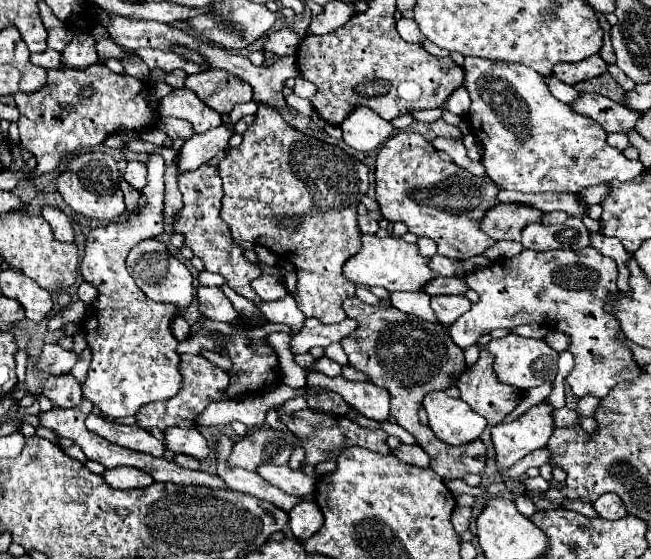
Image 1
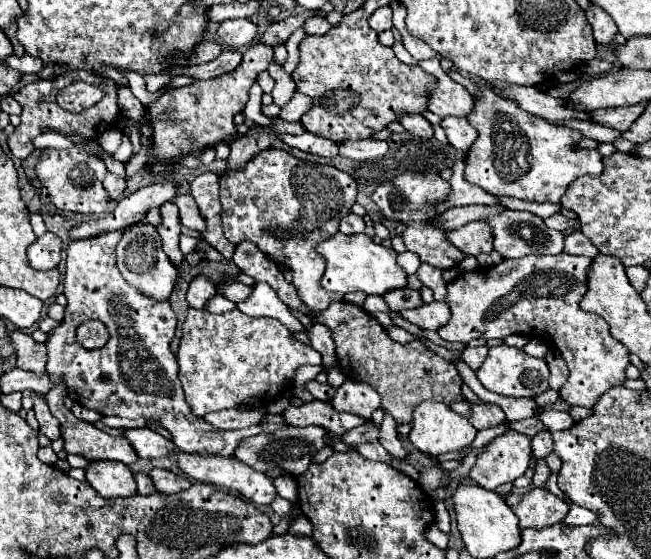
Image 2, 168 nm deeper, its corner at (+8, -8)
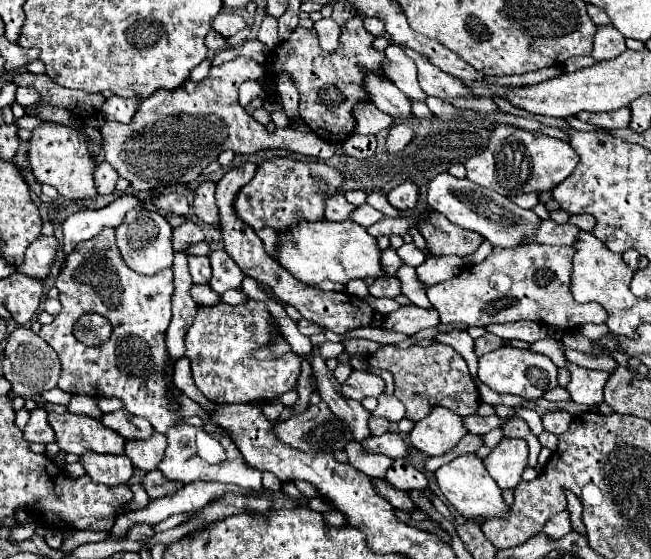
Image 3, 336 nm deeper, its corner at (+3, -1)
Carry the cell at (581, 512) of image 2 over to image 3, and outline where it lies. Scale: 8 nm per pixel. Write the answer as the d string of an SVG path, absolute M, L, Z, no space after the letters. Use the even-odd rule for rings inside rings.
M561 511L559 515L555 515L553 519L549 519L549 521L547 521L547 525L543 527L543 531L541 531L541 533L545 533L545 535L549 535L549 537L559 539L559 537L567 535L567 533L569 533L569 529L571 529L571 513L569 513L569 511Z

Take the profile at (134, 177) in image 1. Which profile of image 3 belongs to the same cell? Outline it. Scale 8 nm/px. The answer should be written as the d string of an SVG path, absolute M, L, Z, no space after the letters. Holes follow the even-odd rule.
M107 161L99 163L99 167L95 171L95 185L99 187L99 193L103 193L103 195L113 193L117 179L119 179L119 173Z

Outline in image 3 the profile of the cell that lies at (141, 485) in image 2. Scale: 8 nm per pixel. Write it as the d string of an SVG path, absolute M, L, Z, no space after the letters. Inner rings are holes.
M133 484L130 486L130 489L134 494L133 499L131 500L131 503L129 503L129 505L123 509L121 514L127 513L129 510L135 511L143 509L143 507L147 506L150 501L148 494L142 484Z

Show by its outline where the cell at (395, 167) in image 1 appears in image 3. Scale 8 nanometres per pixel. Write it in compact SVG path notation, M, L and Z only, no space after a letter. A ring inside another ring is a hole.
M405 181L399 187L395 187L393 191L389 191L387 201L399 211L413 209L417 205L417 201L419 201L419 187L415 183L411 183L411 181Z

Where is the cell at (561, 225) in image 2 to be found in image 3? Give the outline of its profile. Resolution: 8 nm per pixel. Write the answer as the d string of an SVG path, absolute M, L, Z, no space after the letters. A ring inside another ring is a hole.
M571 215L569 223L575 225L575 227L581 227L583 231L591 231L593 225L595 225L595 217L591 217L591 215Z

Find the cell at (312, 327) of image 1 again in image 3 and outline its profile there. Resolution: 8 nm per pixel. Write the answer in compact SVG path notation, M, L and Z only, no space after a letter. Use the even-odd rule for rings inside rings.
M249 299L247 303L235 307L227 303L219 303L213 307L199 307L197 317L185 335L185 357L191 361L193 381L199 387L199 391L211 403L251 403L251 401L273 401L277 399L277 395L283 395L285 391L293 389L301 375L301 363L305 361L305 357L297 355L295 351L289 351L275 359L251 357L251 353L267 347L269 339L271 339L271 313L263 301Z

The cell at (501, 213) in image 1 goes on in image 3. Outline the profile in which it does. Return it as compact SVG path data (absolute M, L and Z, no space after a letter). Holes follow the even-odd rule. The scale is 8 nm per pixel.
M429 209L429 221L419 227L421 235L427 239L427 247L433 255L471 255L485 239L483 235L453 225L445 215Z

